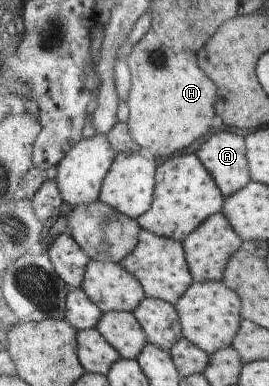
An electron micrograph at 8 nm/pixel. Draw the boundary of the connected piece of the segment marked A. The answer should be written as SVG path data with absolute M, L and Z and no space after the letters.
M221 131L200 147L197 154L227 198L239 194L253 180L248 140L243 135Z

